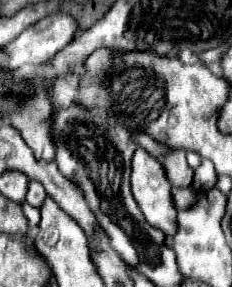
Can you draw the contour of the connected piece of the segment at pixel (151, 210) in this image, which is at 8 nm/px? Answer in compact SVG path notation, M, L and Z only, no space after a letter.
M137 148L131 176L133 198L145 220L163 234L173 234L173 230L177 230L177 210L171 200L171 182L165 178L159 162L143 148Z

